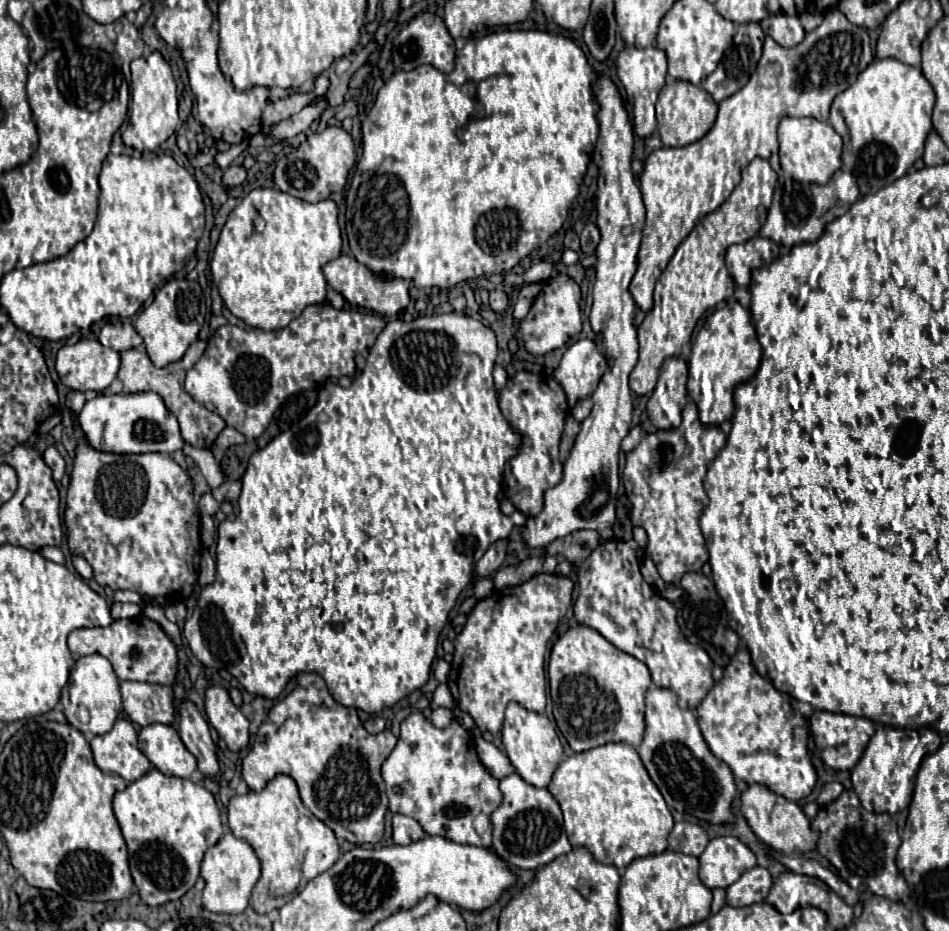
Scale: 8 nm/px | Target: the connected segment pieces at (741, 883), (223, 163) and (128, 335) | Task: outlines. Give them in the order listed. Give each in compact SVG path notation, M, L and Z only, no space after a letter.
M755 866L751 870L747 870L745 874L741 874L741 878L737 882L733 882L731 886L727 886L727 906L749 906L755 902L763 902L769 894L773 886L773 878L771 874L761 868Z
M241 142L241 144L233 144L227 152L219 152L215 157L216 164L221 169L226 169L243 150L247 148L247 142Z
M130 319L106 323L100 331L98 340L103 346L113 348L115 352L123 352L123 350L137 348L143 344L143 338L135 332Z

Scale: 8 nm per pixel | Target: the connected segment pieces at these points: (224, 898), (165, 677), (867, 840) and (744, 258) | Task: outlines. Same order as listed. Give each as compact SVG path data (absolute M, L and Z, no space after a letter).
M231 832L221 836L221 840L211 850L207 850L201 862L201 876L205 878L203 908L223 914L241 914L247 908L255 882L259 880L259 870L259 858L247 842L235 838Z
M143 614L129 620L115 620L107 628L73 630L67 638L67 646L77 656L89 656L89 654L105 656L113 664L113 670L119 680L137 680L137 682L173 686L177 678L179 660L175 642L169 640L169 636L157 622L149 620Z
M845 790L837 800L821 806L813 818L813 828L821 838L817 850L837 868L839 876L857 892L879 894L895 902L905 902L909 886L895 864L895 856L901 844L897 824L889 814L875 814L863 810L857 794Z
M755 236L746 243L729 246L725 264L737 286L747 286L751 282L747 280L751 272L759 266L765 266L767 262L773 262L777 256L779 256L779 246L775 242Z

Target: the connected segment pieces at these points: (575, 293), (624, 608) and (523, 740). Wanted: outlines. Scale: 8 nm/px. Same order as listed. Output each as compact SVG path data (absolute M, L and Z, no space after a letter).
M557 276L545 284L545 296L541 294L531 312L525 320L521 320L521 334L525 340L525 348L531 354L547 354L561 346L565 346L569 340L577 338L581 332L581 290L569 276Z
M605 540L577 568L577 600L573 604L575 620L597 630L619 650L641 660L659 688L671 688L681 708L695 710L715 684L711 678L713 662L699 646L689 644L679 626L675 606L659 596L641 576L637 542Z
M511 702L507 706L507 712L505 712L505 724L503 724L501 734L503 734L505 752L507 752L509 760L511 760L511 764L515 766L517 774L525 782L531 782L537 788L549 786L555 768L563 760L561 740L559 740L555 728L553 728L553 724L549 722L549 718L545 714L531 712L531 710L523 708L517 702Z

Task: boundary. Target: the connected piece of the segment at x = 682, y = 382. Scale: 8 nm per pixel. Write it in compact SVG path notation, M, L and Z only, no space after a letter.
M667 358L655 390L647 404L647 414L659 430L671 430L681 424L681 410L687 404L687 362Z

